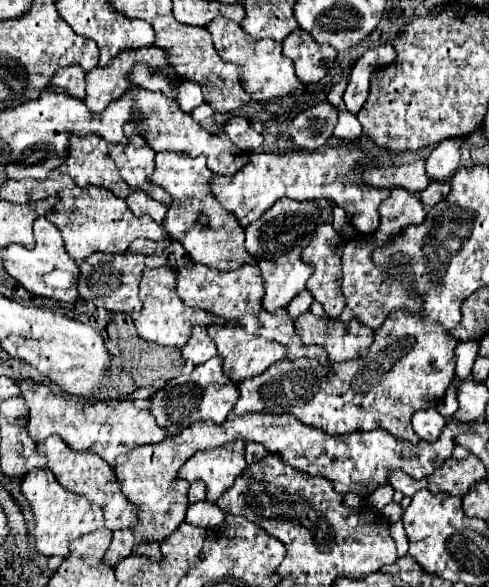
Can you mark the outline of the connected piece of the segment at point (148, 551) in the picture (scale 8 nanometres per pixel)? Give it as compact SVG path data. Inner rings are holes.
M146 542L146 544L140 544L140 546L134 546L132 548L132 554L138 554L138 556L148 556L156 562L164 560L164 554L160 554L160 544L156 542Z

